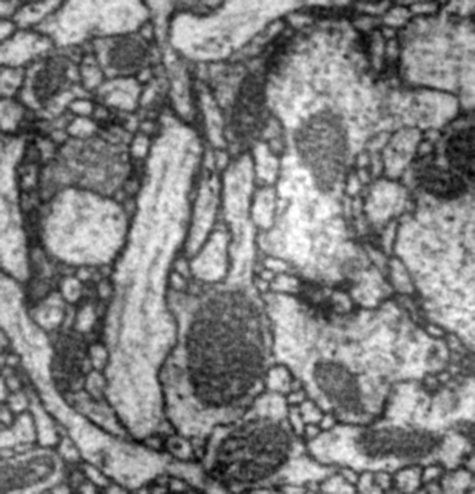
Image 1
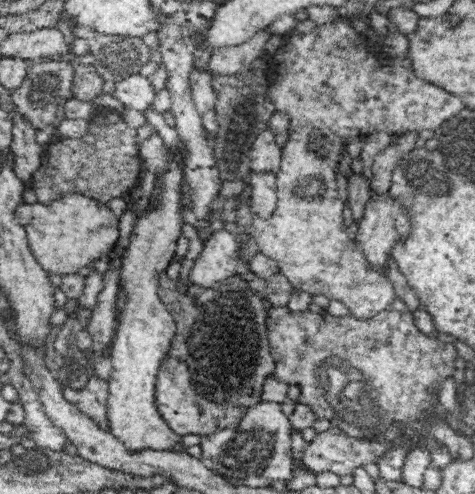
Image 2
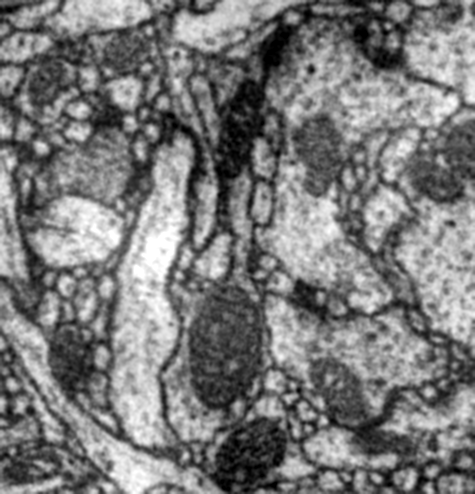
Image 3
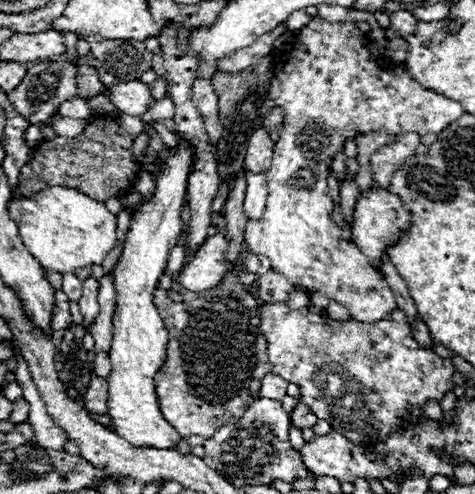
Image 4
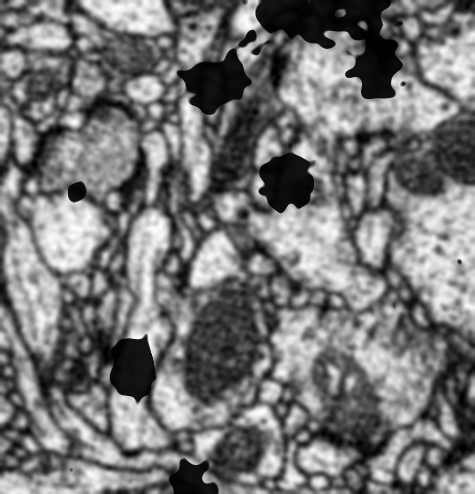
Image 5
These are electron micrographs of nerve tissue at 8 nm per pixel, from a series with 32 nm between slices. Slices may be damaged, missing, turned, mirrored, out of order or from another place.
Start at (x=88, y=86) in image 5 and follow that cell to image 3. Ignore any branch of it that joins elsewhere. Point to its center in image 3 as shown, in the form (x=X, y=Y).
(x=89, y=77)

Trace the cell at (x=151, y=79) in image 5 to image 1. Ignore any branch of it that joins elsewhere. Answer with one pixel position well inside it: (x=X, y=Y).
(x=125, y=93)

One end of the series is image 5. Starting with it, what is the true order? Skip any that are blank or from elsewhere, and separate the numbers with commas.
5, 2, 4, 3, 1

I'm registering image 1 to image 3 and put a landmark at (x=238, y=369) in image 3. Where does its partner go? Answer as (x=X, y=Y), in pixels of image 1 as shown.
(x=237, y=370)

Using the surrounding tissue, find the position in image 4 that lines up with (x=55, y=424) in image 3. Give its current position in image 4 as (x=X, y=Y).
(x=52, y=427)

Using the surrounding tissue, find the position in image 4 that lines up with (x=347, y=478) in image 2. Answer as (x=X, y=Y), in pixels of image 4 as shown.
(x=346, y=485)

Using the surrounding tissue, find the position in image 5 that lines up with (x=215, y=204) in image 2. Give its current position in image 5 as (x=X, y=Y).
(x=209, y=200)

